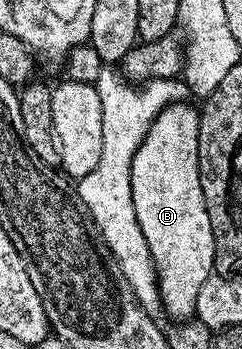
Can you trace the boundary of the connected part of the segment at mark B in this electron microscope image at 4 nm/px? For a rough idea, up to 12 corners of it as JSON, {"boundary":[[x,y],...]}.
{"boundary":[[198,108],[159,113],[130,167],[164,312],[215,266]]}

